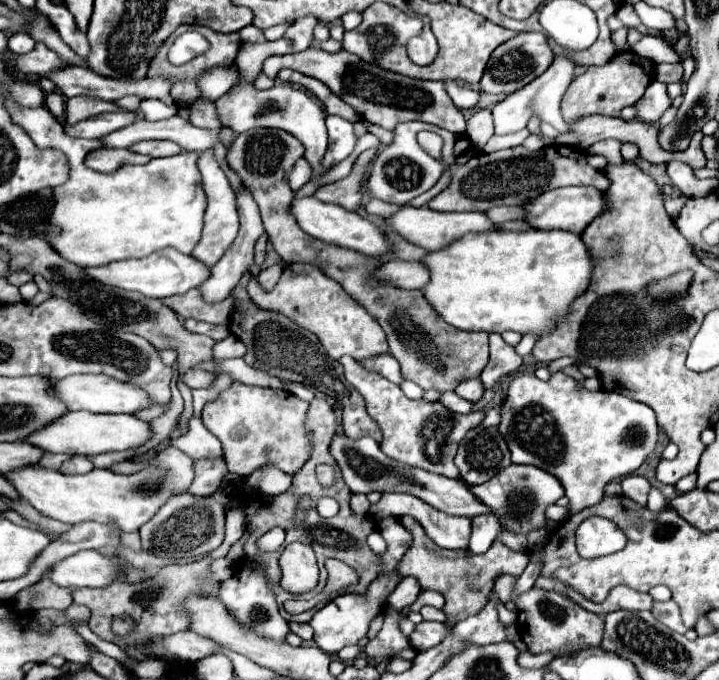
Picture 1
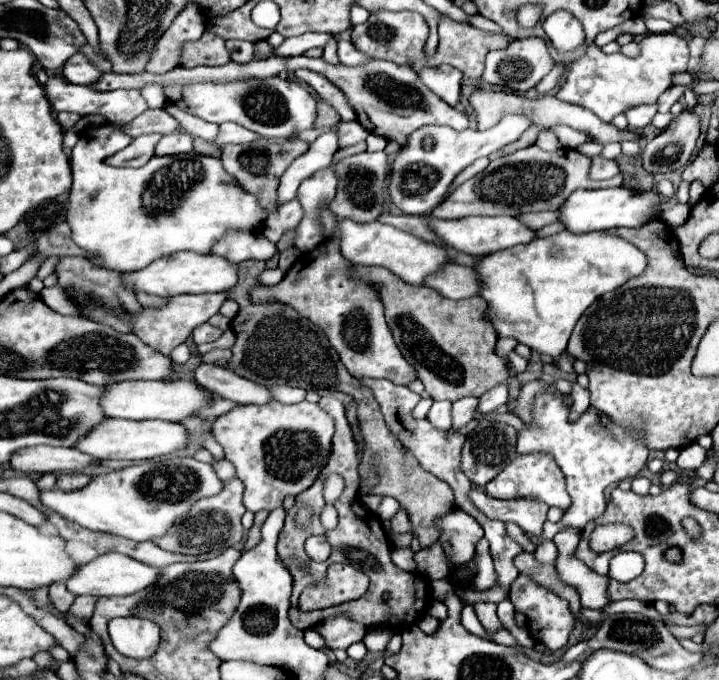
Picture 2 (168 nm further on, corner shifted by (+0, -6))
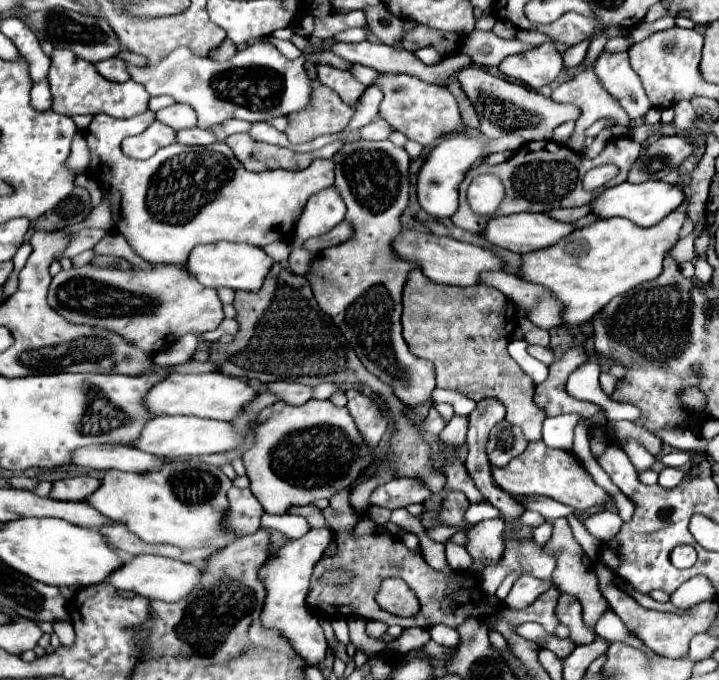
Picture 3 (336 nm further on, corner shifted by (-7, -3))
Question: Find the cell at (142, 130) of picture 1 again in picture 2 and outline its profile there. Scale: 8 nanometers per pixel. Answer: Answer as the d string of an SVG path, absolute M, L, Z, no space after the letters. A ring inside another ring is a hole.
M225 122L225 124L219 126L219 134L217 134L217 138L213 140L213 144L215 144L217 148L223 148L223 146L227 146L227 144L247 144L247 142L253 142L253 140L257 140L257 138L259 138L259 134L249 132L247 128L239 126L239 124L235 124L235 122Z

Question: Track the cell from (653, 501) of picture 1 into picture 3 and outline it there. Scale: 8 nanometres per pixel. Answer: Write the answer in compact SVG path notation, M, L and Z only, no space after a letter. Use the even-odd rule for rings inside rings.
M666 467L662 473L660 473L660 479L658 483L662 487L678 487L682 481L684 481L686 473L682 469L674 469L674 467Z

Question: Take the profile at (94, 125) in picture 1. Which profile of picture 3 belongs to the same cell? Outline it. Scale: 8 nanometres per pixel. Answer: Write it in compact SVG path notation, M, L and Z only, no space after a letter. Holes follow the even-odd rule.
M174 103L166 109L160 109L156 113L158 121L164 121L166 125L170 125L172 129L180 131L180 129L190 129L196 125L196 113L194 109L190 109L190 105L182 105L182 103Z

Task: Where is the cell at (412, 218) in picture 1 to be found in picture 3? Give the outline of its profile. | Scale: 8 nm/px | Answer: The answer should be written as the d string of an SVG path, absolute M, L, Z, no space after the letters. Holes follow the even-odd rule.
M516 213L490 219L484 237L498 247L528 253L550 247L574 231L572 223L562 223L548 213Z

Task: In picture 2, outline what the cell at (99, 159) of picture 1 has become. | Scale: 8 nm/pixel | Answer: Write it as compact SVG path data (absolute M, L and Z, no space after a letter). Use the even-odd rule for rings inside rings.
M147 134L147 136L139 136L135 138L127 148L123 148L121 152L117 152L115 156L109 156L105 160L105 164L111 164L111 166L125 166L125 164L133 164L135 162L135 168L147 164L147 160L151 160L153 156L153 150L155 150L155 144L159 142L159 134Z

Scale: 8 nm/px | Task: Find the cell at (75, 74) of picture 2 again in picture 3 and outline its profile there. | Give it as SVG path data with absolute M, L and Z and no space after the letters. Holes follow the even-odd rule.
M112 57L112 59L106 59L106 61L100 61L96 63L98 71L110 79L110 81L128 81L130 79L130 73L128 73L128 63L124 59L118 59L118 57Z

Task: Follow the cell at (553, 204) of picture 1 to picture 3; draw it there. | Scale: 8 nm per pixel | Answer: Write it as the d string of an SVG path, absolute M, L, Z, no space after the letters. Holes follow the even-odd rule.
M624 181L616 187L606 189L590 205L592 205L592 211L596 215L600 215L602 219L626 217L626 219L634 221L640 227L652 227L658 221L662 221L670 211L678 209L682 201L684 201L684 191L682 191L680 185L670 185L670 183L664 183L664 181L646 181L646 183L628 183L628 181Z

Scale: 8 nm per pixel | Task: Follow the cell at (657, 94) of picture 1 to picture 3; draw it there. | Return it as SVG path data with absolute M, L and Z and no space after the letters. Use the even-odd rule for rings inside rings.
M602 53L594 63L594 73L600 79L602 87L616 97L622 109L628 113L630 119L644 117L648 109L652 109L644 87L638 75L630 75L632 67L628 63L628 53Z

